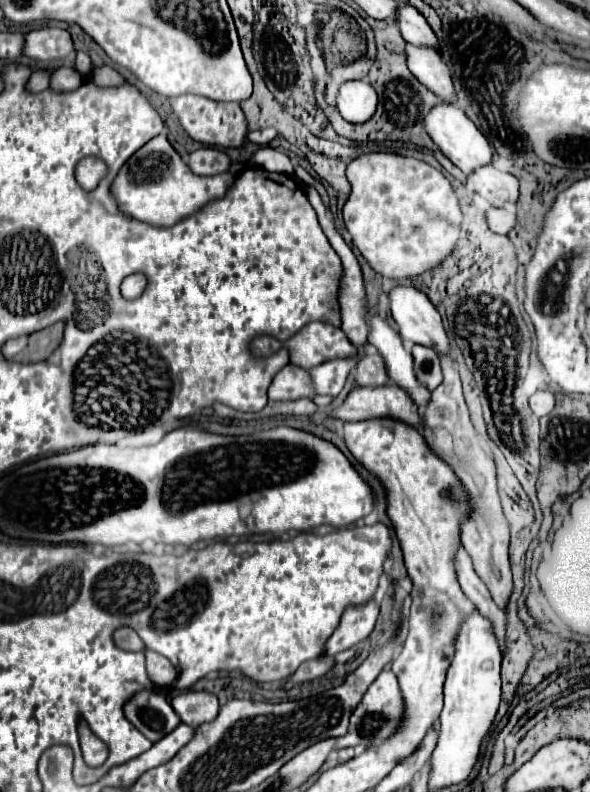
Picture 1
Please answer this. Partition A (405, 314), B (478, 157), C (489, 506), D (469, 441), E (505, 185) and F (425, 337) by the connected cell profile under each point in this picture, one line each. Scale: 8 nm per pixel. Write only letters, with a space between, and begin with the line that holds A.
A F
B
C D
E

